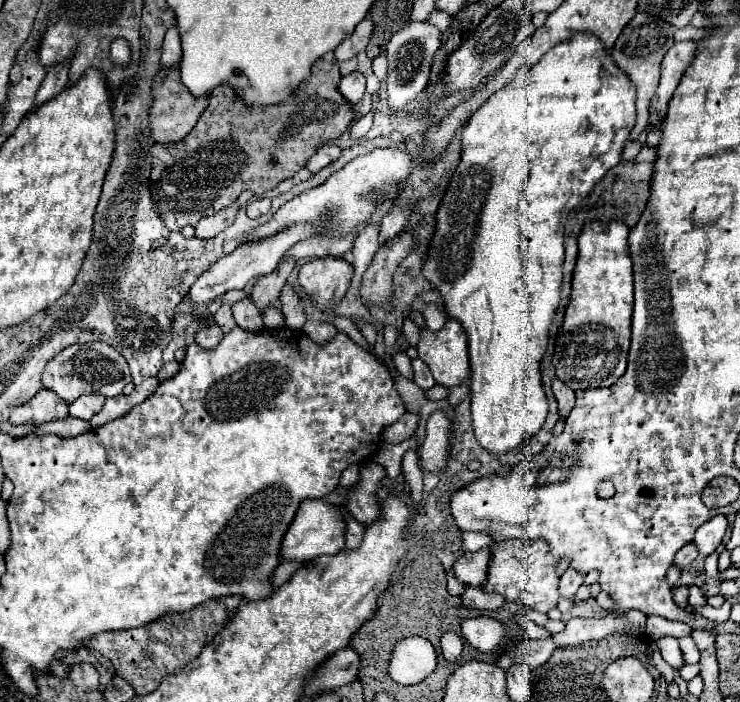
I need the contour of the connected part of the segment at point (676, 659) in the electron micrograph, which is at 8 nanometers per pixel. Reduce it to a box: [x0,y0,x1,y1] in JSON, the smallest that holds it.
[658,637,684,669]

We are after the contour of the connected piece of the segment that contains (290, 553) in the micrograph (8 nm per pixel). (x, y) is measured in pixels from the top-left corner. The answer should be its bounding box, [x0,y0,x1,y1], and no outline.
[280,499,344,561]

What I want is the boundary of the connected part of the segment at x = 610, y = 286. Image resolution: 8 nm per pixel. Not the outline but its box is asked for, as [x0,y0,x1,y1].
[552,221,632,391]

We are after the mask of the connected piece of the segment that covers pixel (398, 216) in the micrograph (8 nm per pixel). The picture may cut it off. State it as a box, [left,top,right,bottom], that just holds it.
[380,209,406,245]

